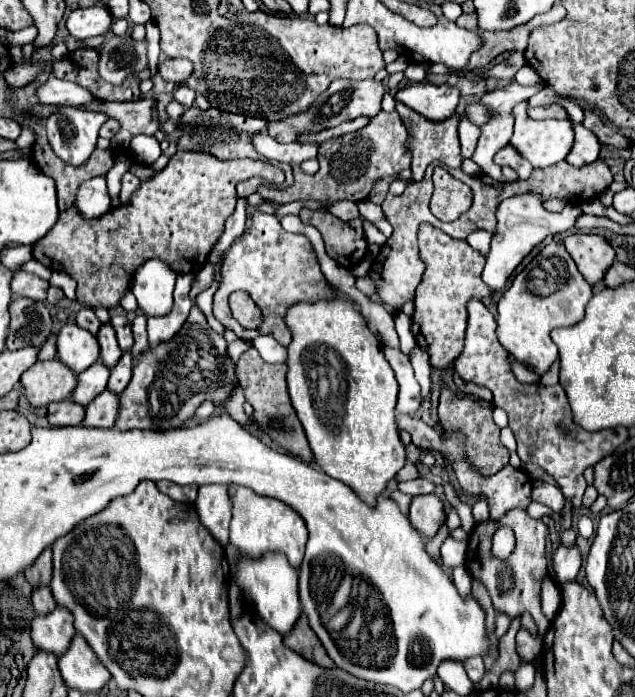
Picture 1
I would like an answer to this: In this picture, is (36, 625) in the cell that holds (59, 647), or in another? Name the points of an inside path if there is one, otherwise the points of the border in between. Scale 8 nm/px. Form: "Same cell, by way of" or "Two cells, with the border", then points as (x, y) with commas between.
Same cell, by way of (43, 639)

